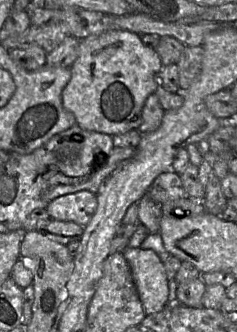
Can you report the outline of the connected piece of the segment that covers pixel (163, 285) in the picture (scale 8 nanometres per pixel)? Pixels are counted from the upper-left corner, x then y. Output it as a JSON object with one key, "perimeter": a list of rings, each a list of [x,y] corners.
{"perimeter":[[[126,247],[122,254],[130,266],[145,314],[161,311],[167,305],[169,290],[164,264],[158,255],[140,247]]]}

